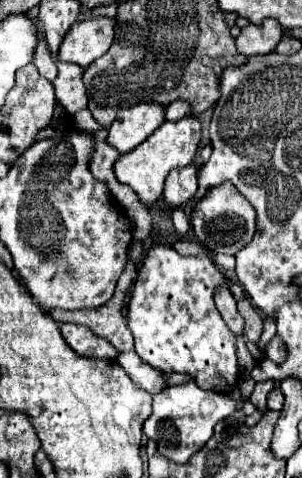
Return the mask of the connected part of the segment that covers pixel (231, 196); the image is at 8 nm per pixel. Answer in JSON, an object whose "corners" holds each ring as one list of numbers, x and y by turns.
{"corners":[[226,181,222,185,212,187,200,201,196,201,194,205,194,213,192,213,192,229,196,239,208,247,214,253,226,253,226,255,236,255,240,249,244,249,252,237,254,237,254,219,256,219,256,211,254,207,236,191,236,187]]}

